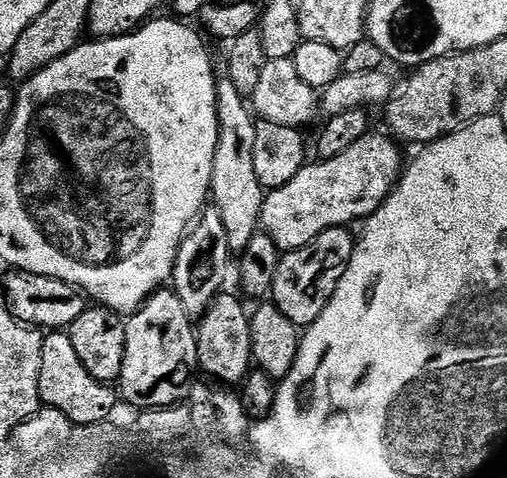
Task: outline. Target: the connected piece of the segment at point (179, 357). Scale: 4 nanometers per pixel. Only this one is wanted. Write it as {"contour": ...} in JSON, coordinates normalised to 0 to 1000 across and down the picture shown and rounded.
{"contour":[[[343,607],[304,611],[270,651],[249,663],[247,676],[250,688],[231,797],[233,826],[268,845],[274,858],[351,847],[367,831],[377,776],[383,780],[393,759],[385,713],[389,695],[379,663],[371,661],[365,640],[357,640],[357,623],[349,623]]]}

